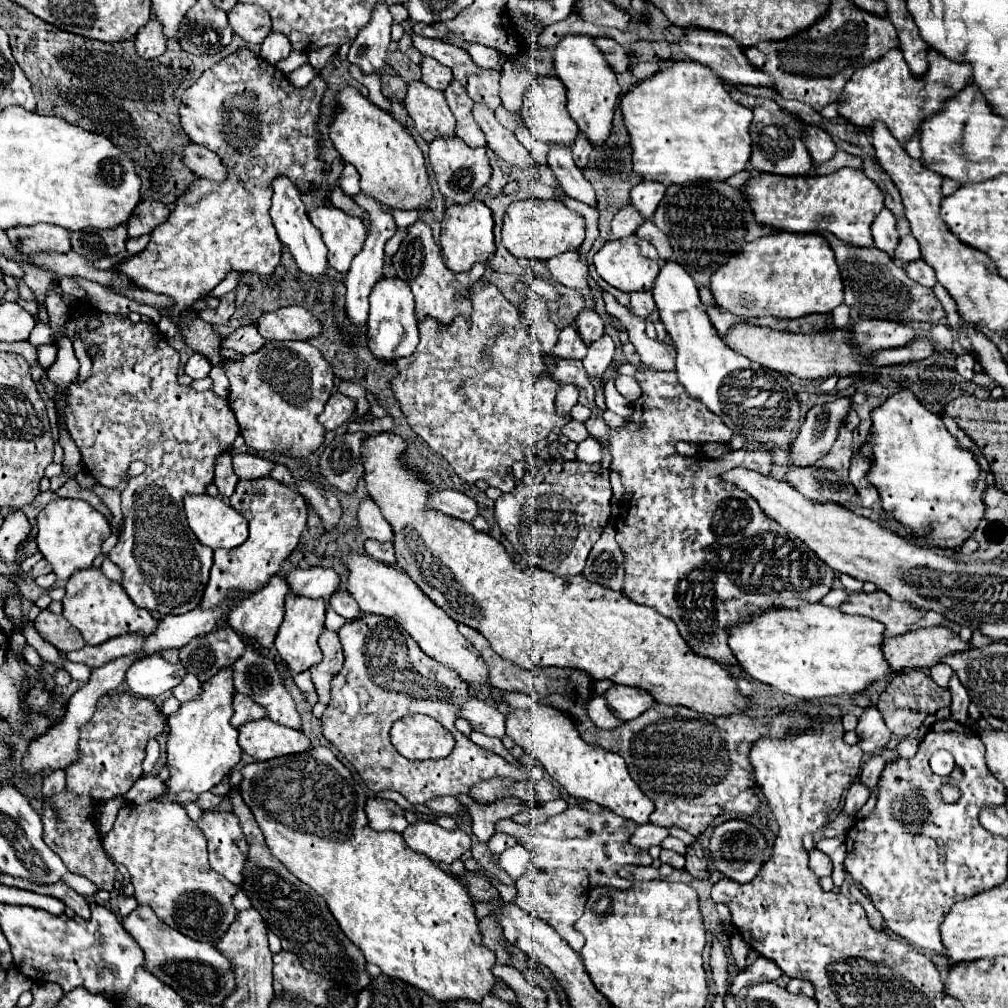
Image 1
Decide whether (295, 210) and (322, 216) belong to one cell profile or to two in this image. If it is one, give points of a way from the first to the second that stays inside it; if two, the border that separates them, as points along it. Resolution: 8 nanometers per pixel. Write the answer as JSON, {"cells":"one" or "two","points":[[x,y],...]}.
{"cells":"two","points":[[308,214],[311,223],[313,223],[313,225],[321,232],[321,239],[323,240],[323,243],[325,243],[326,248],[328,249],[329,265]]}

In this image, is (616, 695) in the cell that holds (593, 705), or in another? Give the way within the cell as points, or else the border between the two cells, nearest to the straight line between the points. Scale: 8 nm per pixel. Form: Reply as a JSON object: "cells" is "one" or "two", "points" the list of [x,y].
{"cells":"two","points":[[604,696],[606,699],[606,704],[609,706],[610,712],[613,712],[613,715],[617,717],[618,720],[624,722]]}

